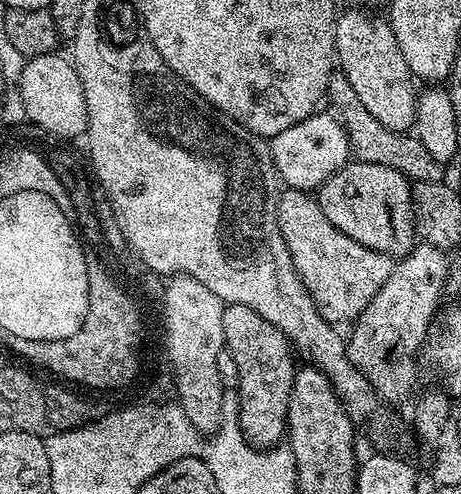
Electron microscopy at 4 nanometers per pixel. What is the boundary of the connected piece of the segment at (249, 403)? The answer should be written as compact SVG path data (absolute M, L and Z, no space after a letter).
M242 304L225 305L222 328L225 347L230 356L234 356L234 364L238 364L240 373L238 397L244 438L257 448L279 446L286 434L290 388L298 369L297 363L292 363L294 351L288 337L278 332L270 320L262 320L254 308Z

